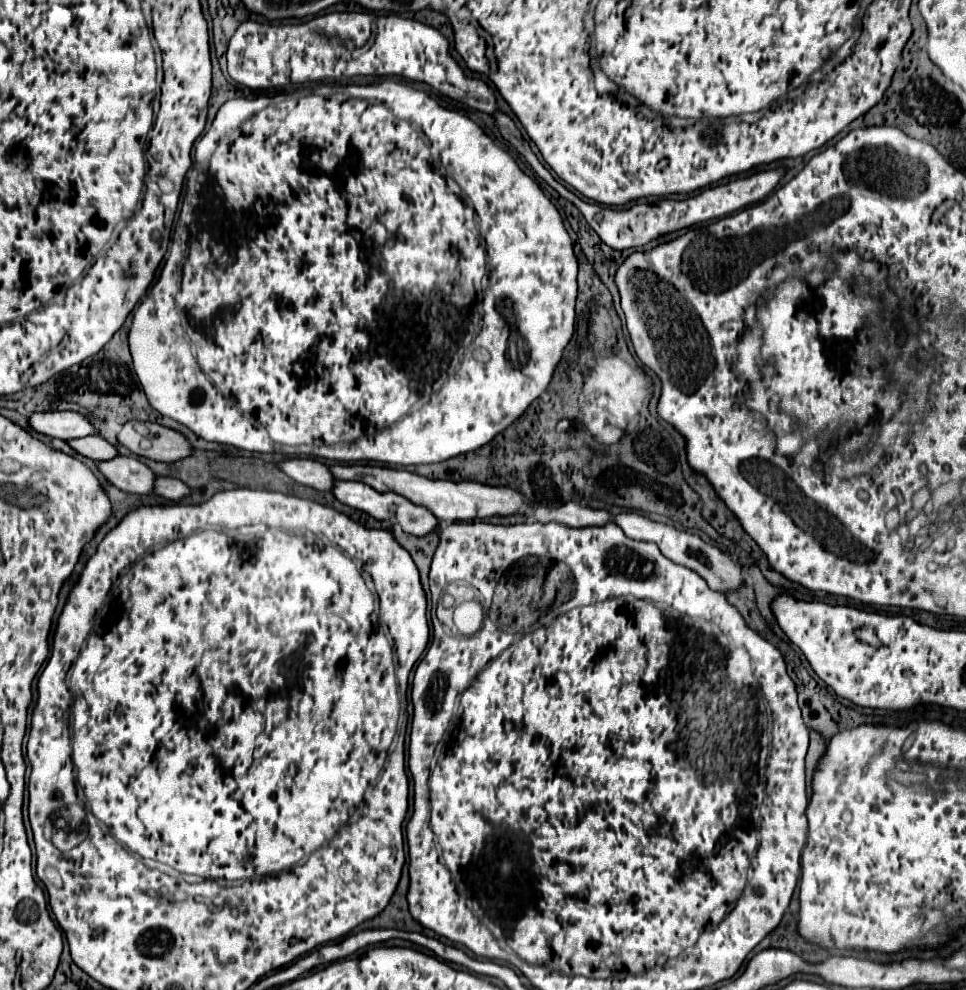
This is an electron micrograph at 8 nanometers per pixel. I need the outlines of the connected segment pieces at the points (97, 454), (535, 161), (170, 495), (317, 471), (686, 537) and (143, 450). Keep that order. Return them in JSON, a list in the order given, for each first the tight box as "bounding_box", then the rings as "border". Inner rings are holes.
[{"bounding_box":[67,436,117,460],"border":[[[87,436],[87,438],[73,438],[67,440],[67,444],[81,456],[91,460],[109,460],[117,456],[117,450],[105,442],[101,436]]]},{"bounding_box":[497,120,785,250],"border":[[[497,120],[497,126],[503,134],[505,140],[511,142],[511,146],[531,164],[531,168],[535,170],[535,174],[539,178],[543,178],[551,188],[555,188],[563,198],[571,200],[579,210],[581,214],[585,216],[585,220],[589,222],[589,226],[599,234],[599,238],[615,248],[615,250],[625,250],[625,248],[633,248],[633,246],[641,246],[641,244],[647,244],[651,240],[655,240],[657,236],[663,236],[663,234],[669,234],[669,232],[675,232],[675,230],[681,230],[681,228],[687,228],[691,224],[699,224],[699,222],[705,222],[705,220],[717,220],[717,218],[723,218],[731,212],[737,212],[741,210],[743,206],[747,204],[755,204],[755,202],[761,202],[775,186],[777,182],[781,180],[781,176],[785,174],[785,168],[779,166],[779,168],[771,168],[771,170],[761,170],[761,172],[755,172],[751,176],[745,176],[745,178],[737,178],[737,180],[731,180],[727,184],[719,184],[719,186],[711,186],[711,188],[705,188],[703,192],[699,192],[697,196],[691,196],[691,198],[685,198],[685,200],[671,200],[671,198],[661,198],[659,202],[655,204],[635,204],[631,208],[625,208],[625,210],[615,210],[615,208],[607,208],[607,206],[599,206],[595,202],[583,202],[577,194],[573,194],[569,188],[565,188],[561,182],[557,182],[553,178],[553,174],[539,162],[539,158],[531,152],[529,144],[523,140],[523,136],[519,134],[517,126],[513,120]]]},{"bounding_box":[153,476,189,500],"border":[[[157,476],[155,478],[155,486],[153,486],[153,492],[167,498],[167,500],[181,500],[183,496],[189,494],[189,488],[177,480],[177,478],[169,478],[169,476]]]},{"bounding_box":[277,458,335,490],"border":[[[287,458],[277,462],[277,468],[291,480],[315,490],[331,490],[335,480],[323,462],[313,458]]]},{"bounding_box":[615,514,743,590],"border":[[[617,514],[615,516],[615,524],[625,532],[627,538],[633,538],[633,540],[645,540],[645,542],[655,542],[659,546],[659,550],[669,558],[673,560],[675,564],[683,564],[685,568],[689,570],[695,570],[701,578],[707,580],[709,588],[713,590],[735,590],[741,586],[743,582],[743,576],[741,576],[741,568],[731,560],[731,556],[723,554],[719,548],[703,542],[699,536],[695,534],[687,534],[683,530],[675,530],[673,526],[667,526],[667,524],[659,524],[659,522],[653,522],[649,518],[643,518],[639,514]]]},{"bounding_box":[117,422,191,462],"border":[[[125,422],[117,432],[117,442],[133,454],[157,462],[175,462],[191,454],[191,446],[183,434],[155,422]]]}]

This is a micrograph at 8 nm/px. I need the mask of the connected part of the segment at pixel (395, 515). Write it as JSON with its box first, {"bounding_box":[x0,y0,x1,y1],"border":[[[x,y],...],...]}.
{"bounding_box":[331,480,437,536],"border":[[[335,480],[335,486],[333,486],[331,492],[335,494],[335,498],[341,504],[347,504],[347,506],[357,508],[361,512],[367,512],[369,516],[373,516],[377,520],[391,520],[391,522],[401,524],[401,528],[407,534],[425,536],[425,534],[433,532],[435,526],[437,526],[437,518],[431,516],[431,512],[427,508],[417,506],[417,504],[409,502],[407,498],[403,498],[403,496],[399,496],[395,492],[377,492],[377,490],[371,490],[371,486],[367,486],[363,482],[343,482],[343,480]]]}

